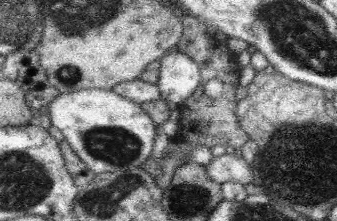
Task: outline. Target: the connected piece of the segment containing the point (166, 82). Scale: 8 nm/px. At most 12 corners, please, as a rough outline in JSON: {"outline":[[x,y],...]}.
{"outline":[[173,49],[161,59],[162,99],[182,108],[204,83],[201,65]]}

